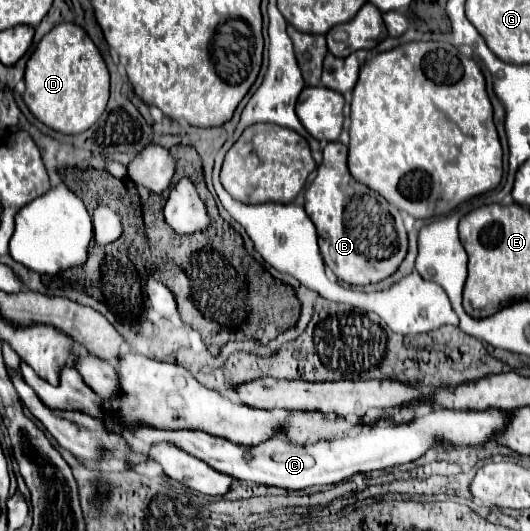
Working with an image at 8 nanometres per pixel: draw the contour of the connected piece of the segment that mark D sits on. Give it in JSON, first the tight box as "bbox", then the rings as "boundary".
{"bbox":[24,23,108,133],"boundary":[[[60,23],[42,37],[26,63],[24,103],[48,127],[60,133],[82,133],[92,127],[108,103],[108,67],[88,33],[74,23]]]}

